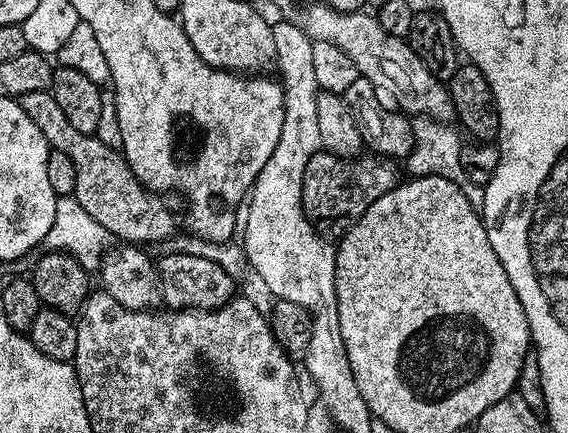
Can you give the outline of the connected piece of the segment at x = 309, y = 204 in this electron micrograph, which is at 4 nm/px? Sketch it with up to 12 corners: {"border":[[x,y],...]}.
{"border":[[313,154],[302,210],[319,231],[345,231],[397,186],[389,156]]}

